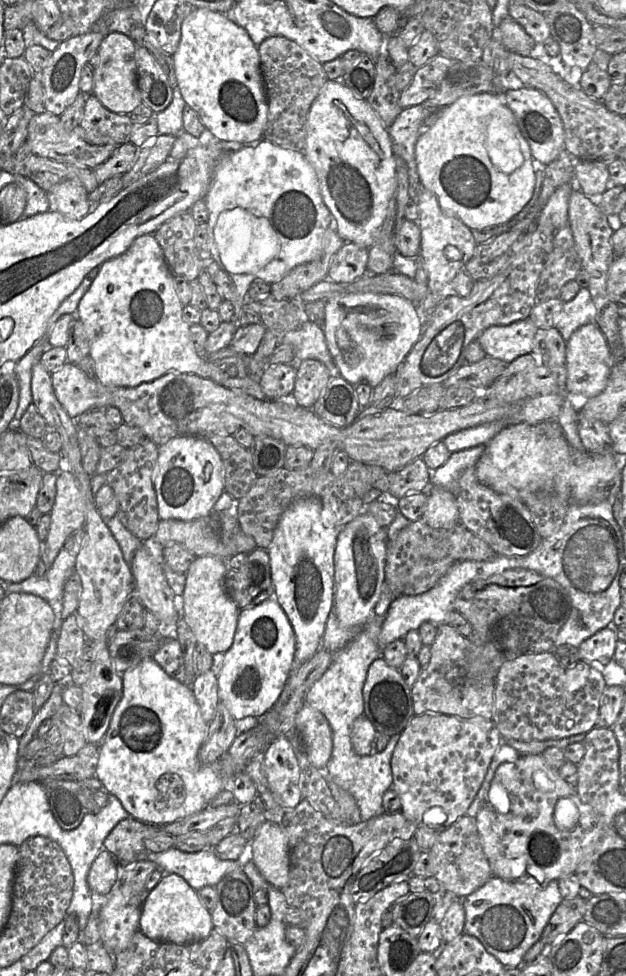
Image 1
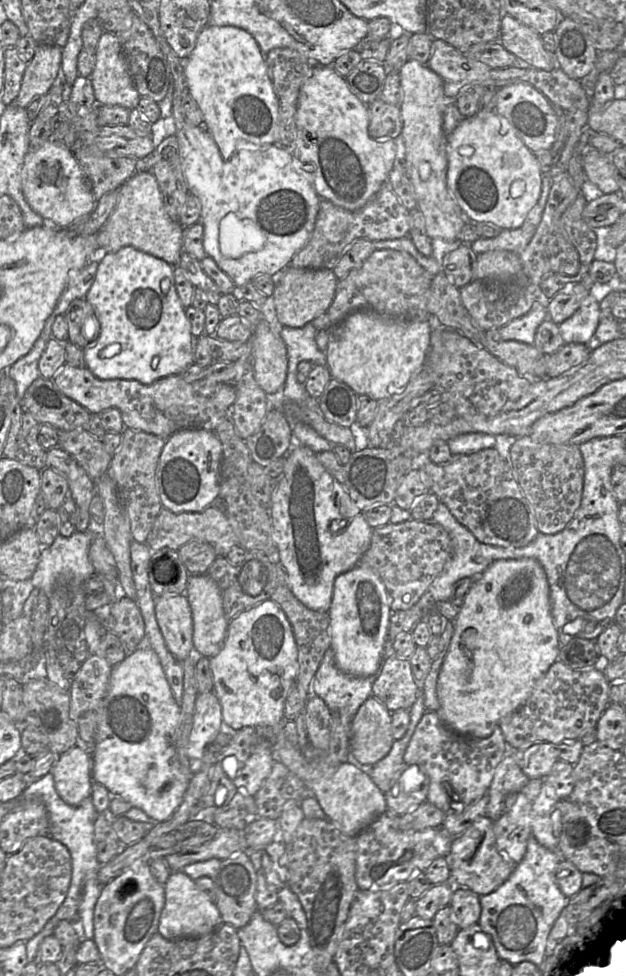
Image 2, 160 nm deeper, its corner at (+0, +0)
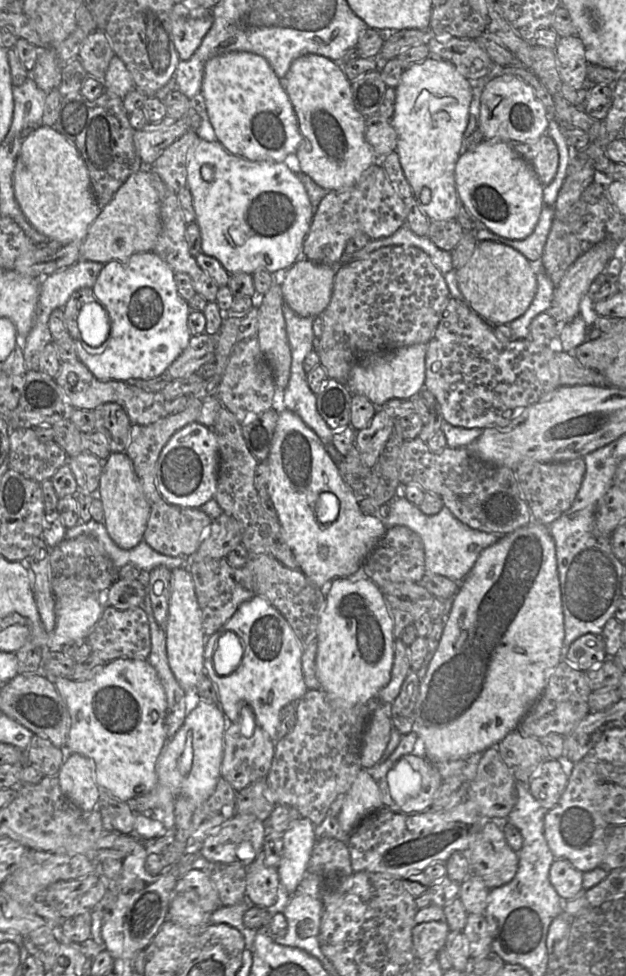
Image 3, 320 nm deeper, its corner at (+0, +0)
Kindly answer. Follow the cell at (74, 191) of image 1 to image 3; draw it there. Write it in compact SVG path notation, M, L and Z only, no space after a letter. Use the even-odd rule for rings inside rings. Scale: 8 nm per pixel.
M39 126L22 141L13 172L13 189L29 223L62 245L83 241L101 210L81 154L65 136L49 126Z

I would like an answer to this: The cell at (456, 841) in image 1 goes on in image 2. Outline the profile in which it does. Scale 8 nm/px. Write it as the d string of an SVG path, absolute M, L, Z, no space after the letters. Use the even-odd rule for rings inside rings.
M486 815L477 818L462 834L454 837L448 854L451 871L448 883L485 895L498 888L512 873L513 864L496 845L494 821Z

